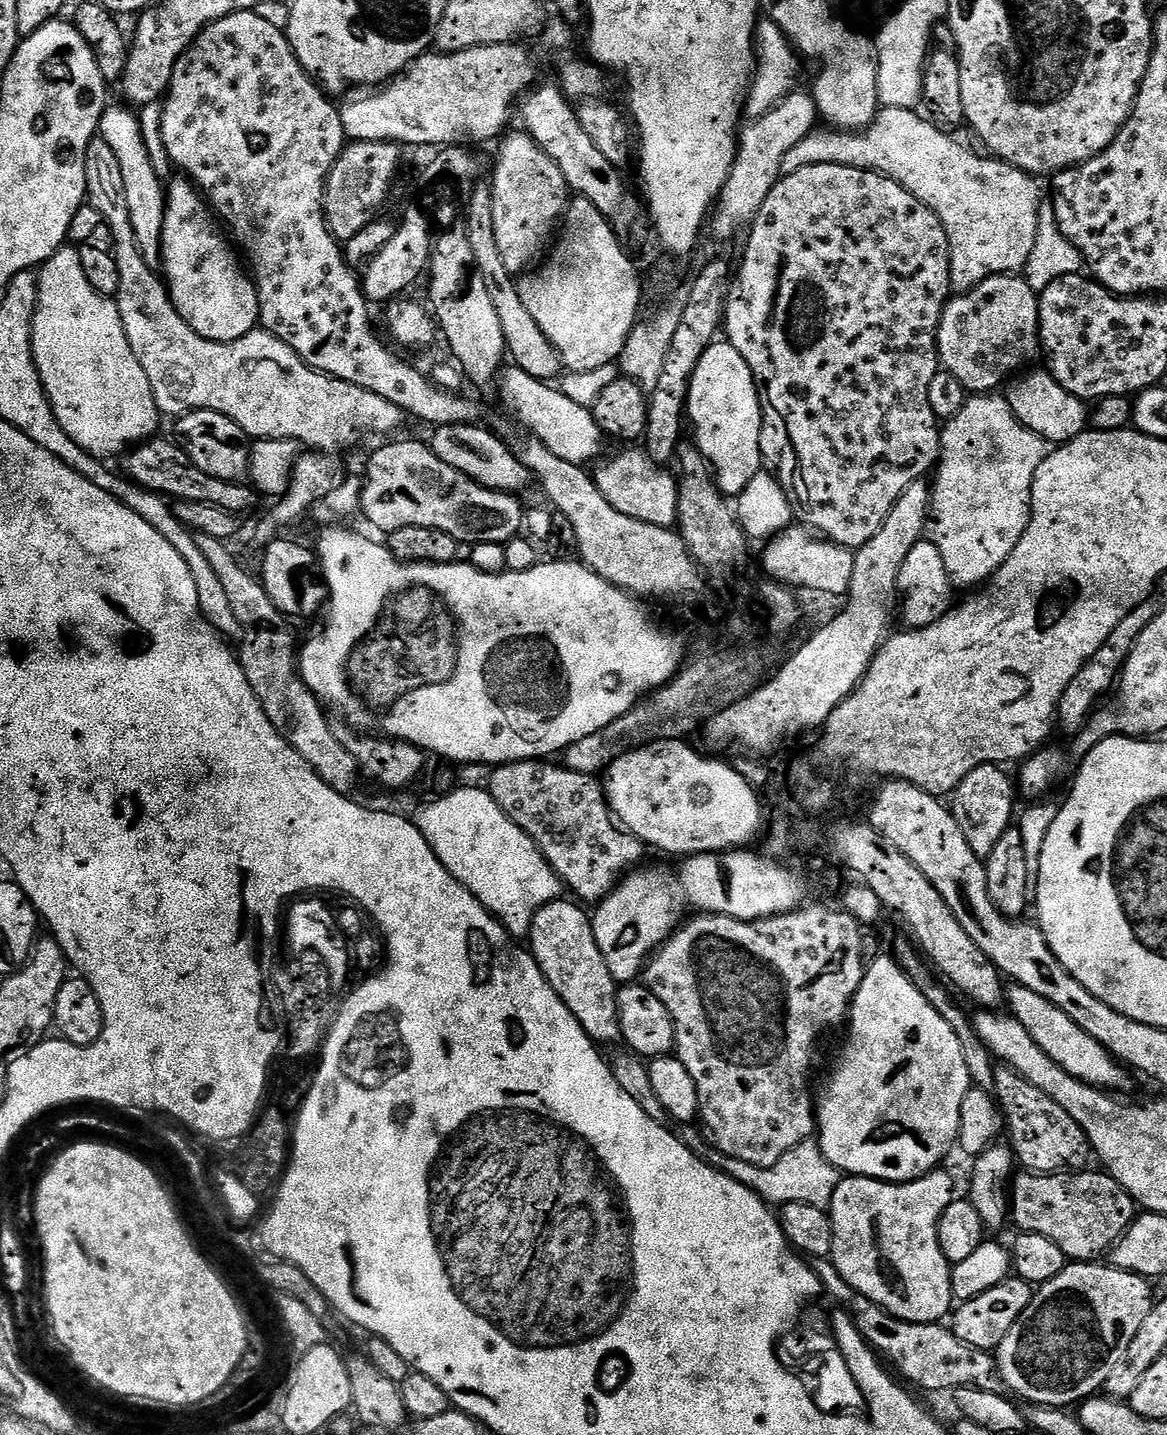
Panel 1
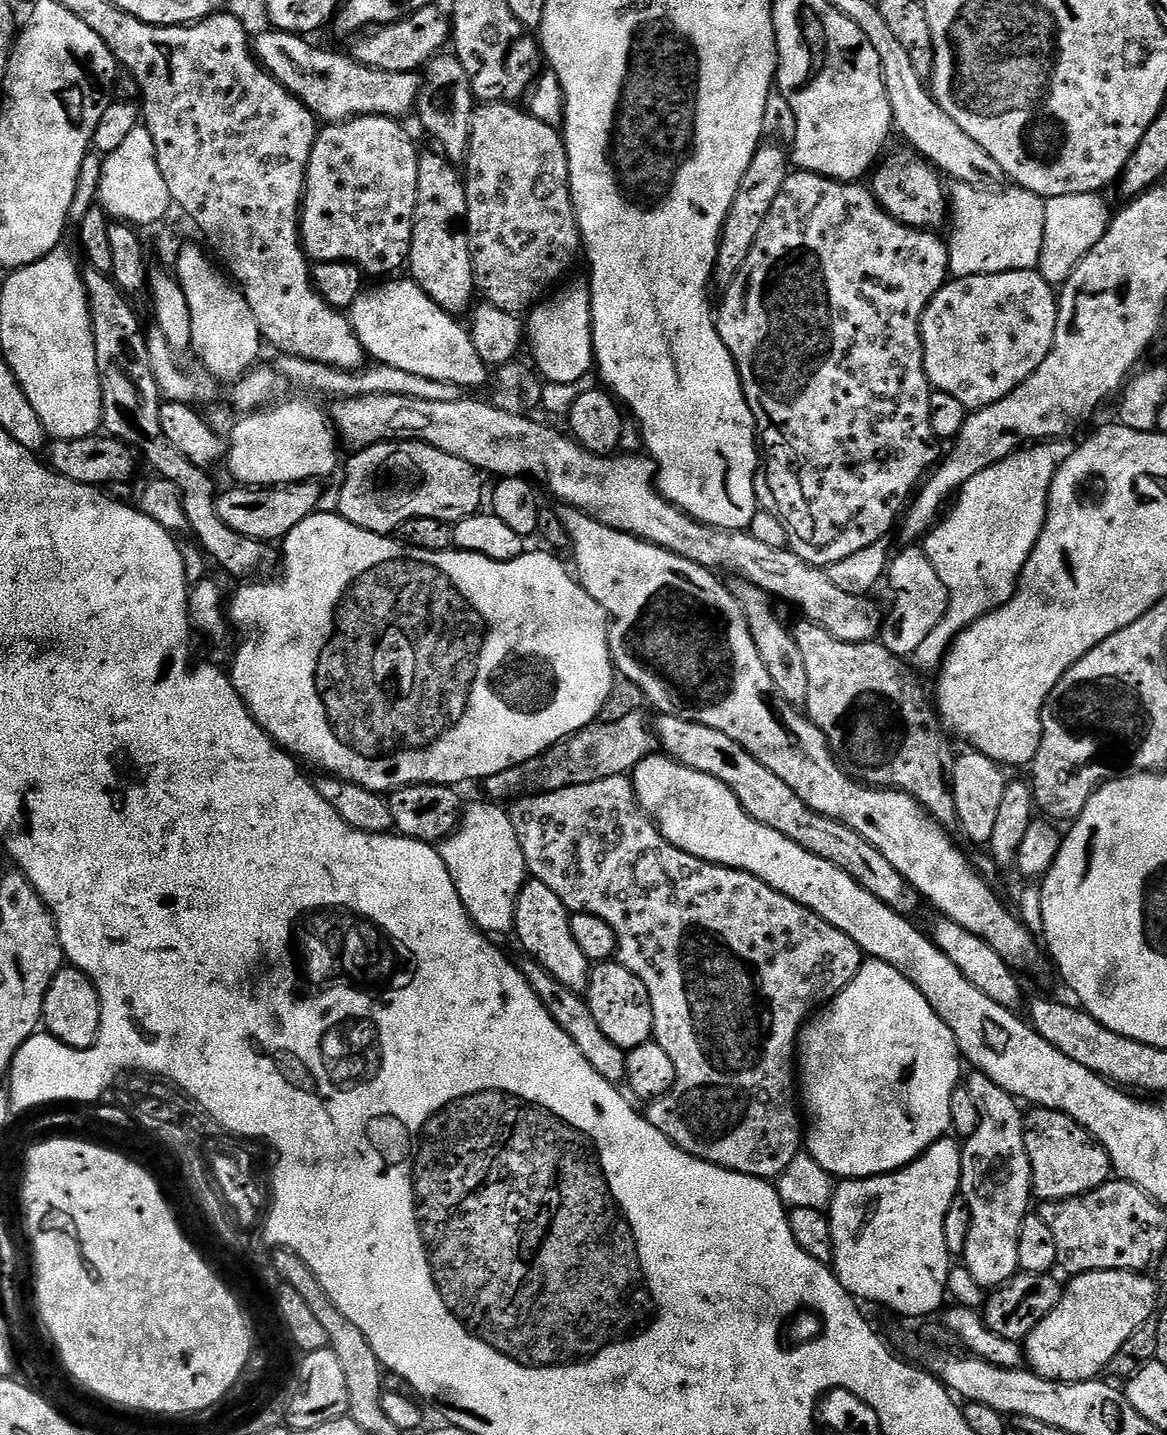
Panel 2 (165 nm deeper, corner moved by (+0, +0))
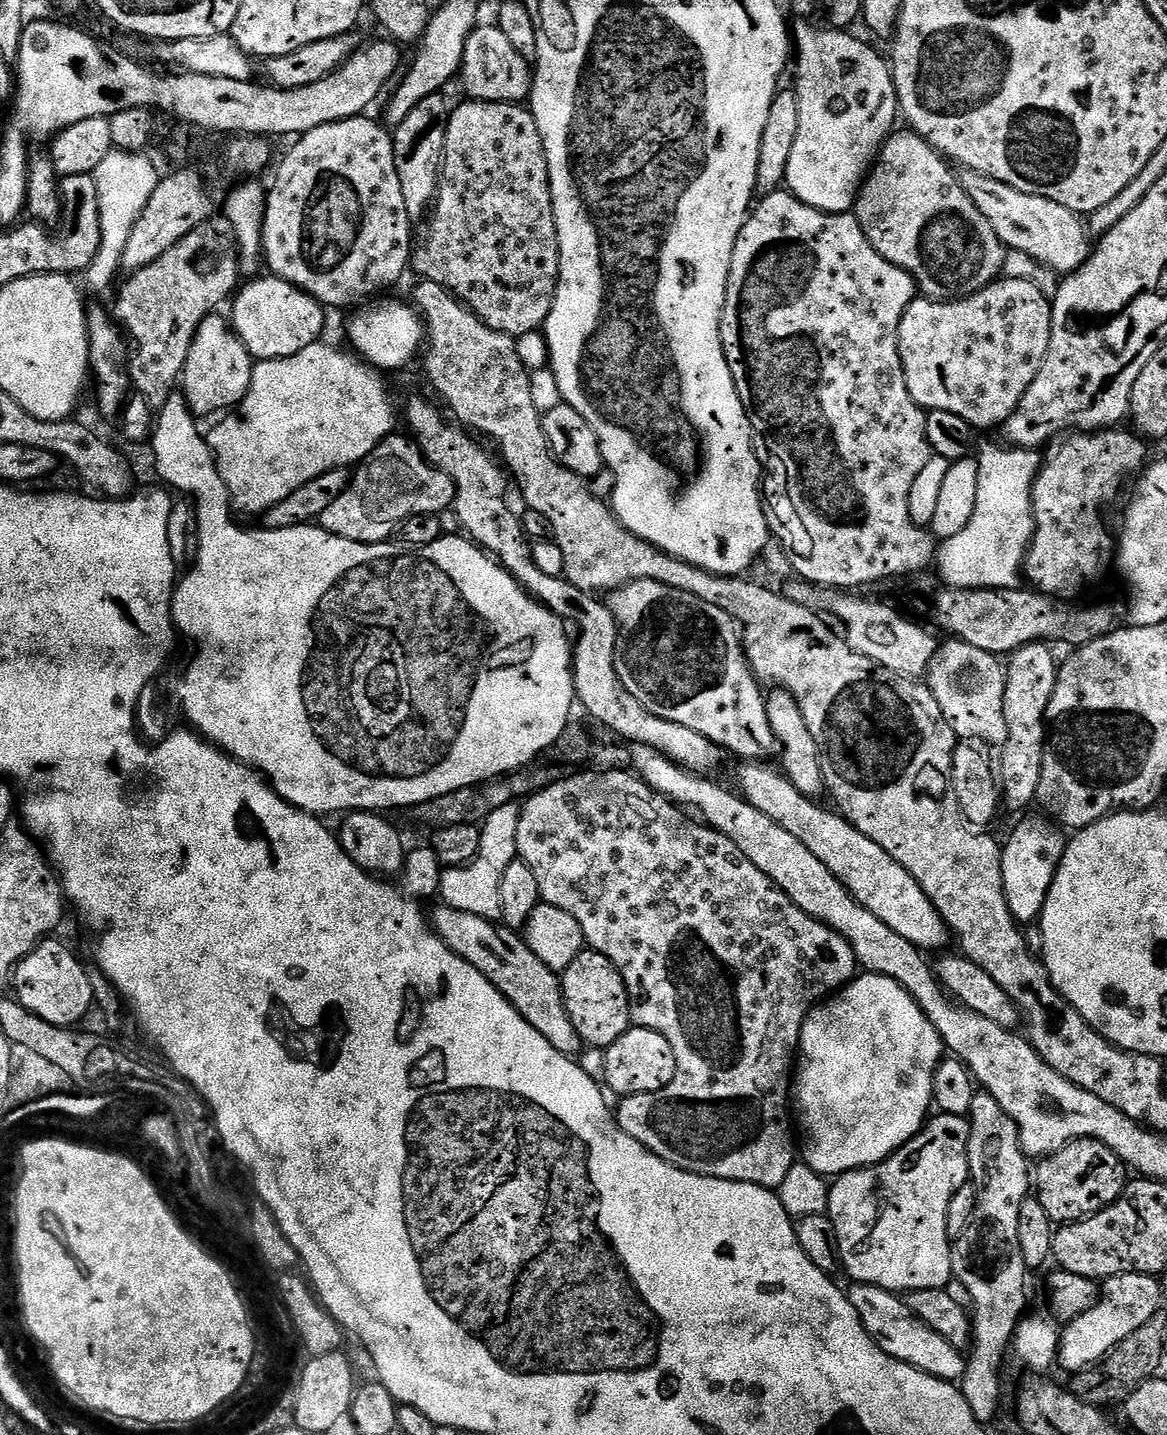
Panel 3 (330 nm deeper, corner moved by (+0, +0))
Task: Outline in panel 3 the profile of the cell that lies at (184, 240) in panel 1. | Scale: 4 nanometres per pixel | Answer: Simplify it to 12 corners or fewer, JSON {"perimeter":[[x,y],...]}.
{"perimeter":[[204,319],[182,377],[192,415],[224,414],[252,385],[251,354]]}

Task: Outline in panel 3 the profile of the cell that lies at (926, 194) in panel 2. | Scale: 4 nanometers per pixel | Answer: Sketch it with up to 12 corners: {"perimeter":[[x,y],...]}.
{"perimeter":[[893,131],[854,215],[921,297],[963,300],[1006,249],[949,161]]}

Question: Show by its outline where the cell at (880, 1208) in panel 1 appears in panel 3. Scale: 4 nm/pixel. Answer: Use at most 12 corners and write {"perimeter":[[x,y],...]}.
{"perimeter":[[936,1114],[831,1181],[858,1284],[947,1289],[968,1121]]}

